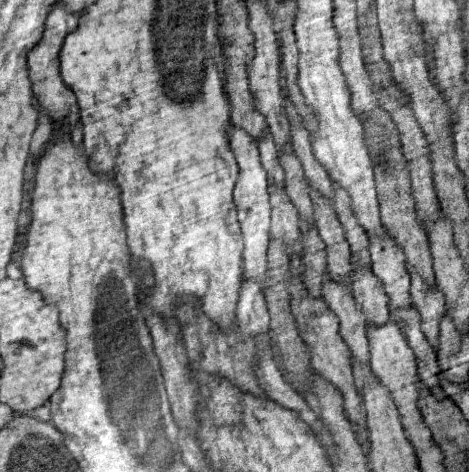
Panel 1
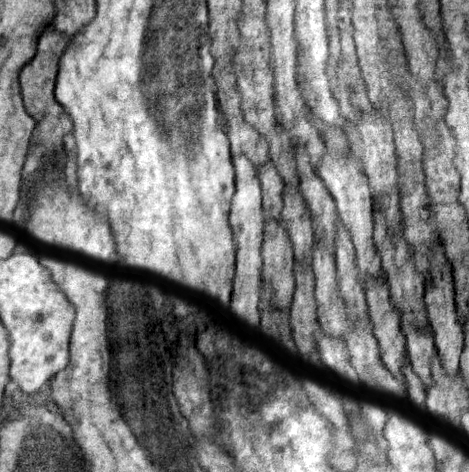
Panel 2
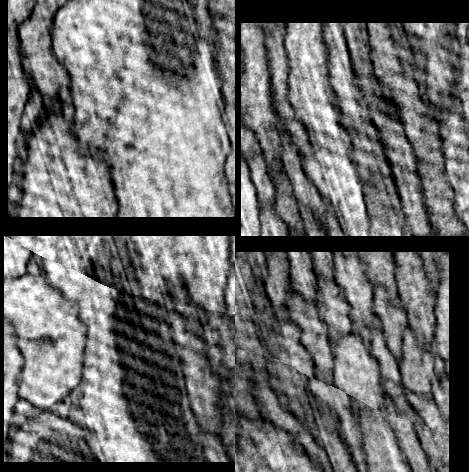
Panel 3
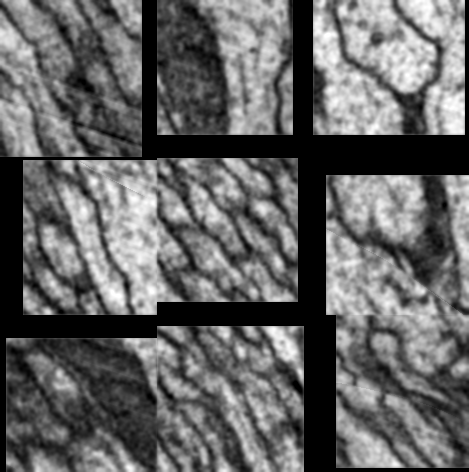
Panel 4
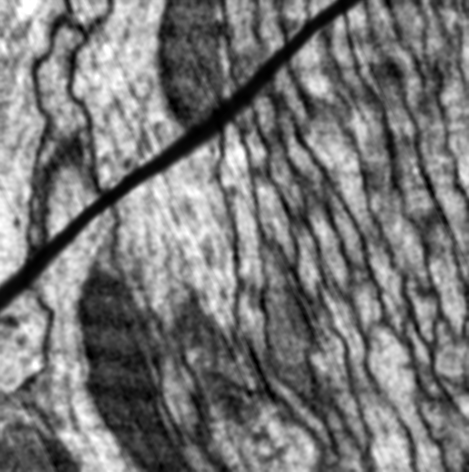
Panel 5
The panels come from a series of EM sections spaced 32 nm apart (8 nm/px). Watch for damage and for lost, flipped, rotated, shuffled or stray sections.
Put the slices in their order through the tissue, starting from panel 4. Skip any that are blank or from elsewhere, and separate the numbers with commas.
4, 2, 5, 3, 1

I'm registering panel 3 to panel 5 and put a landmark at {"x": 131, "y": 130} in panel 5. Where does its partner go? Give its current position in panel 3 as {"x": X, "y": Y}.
{"x": 110, "y": 88}

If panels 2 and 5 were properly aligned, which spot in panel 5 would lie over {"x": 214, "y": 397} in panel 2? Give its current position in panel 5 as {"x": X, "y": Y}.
{"x": 202, "y": 408}

